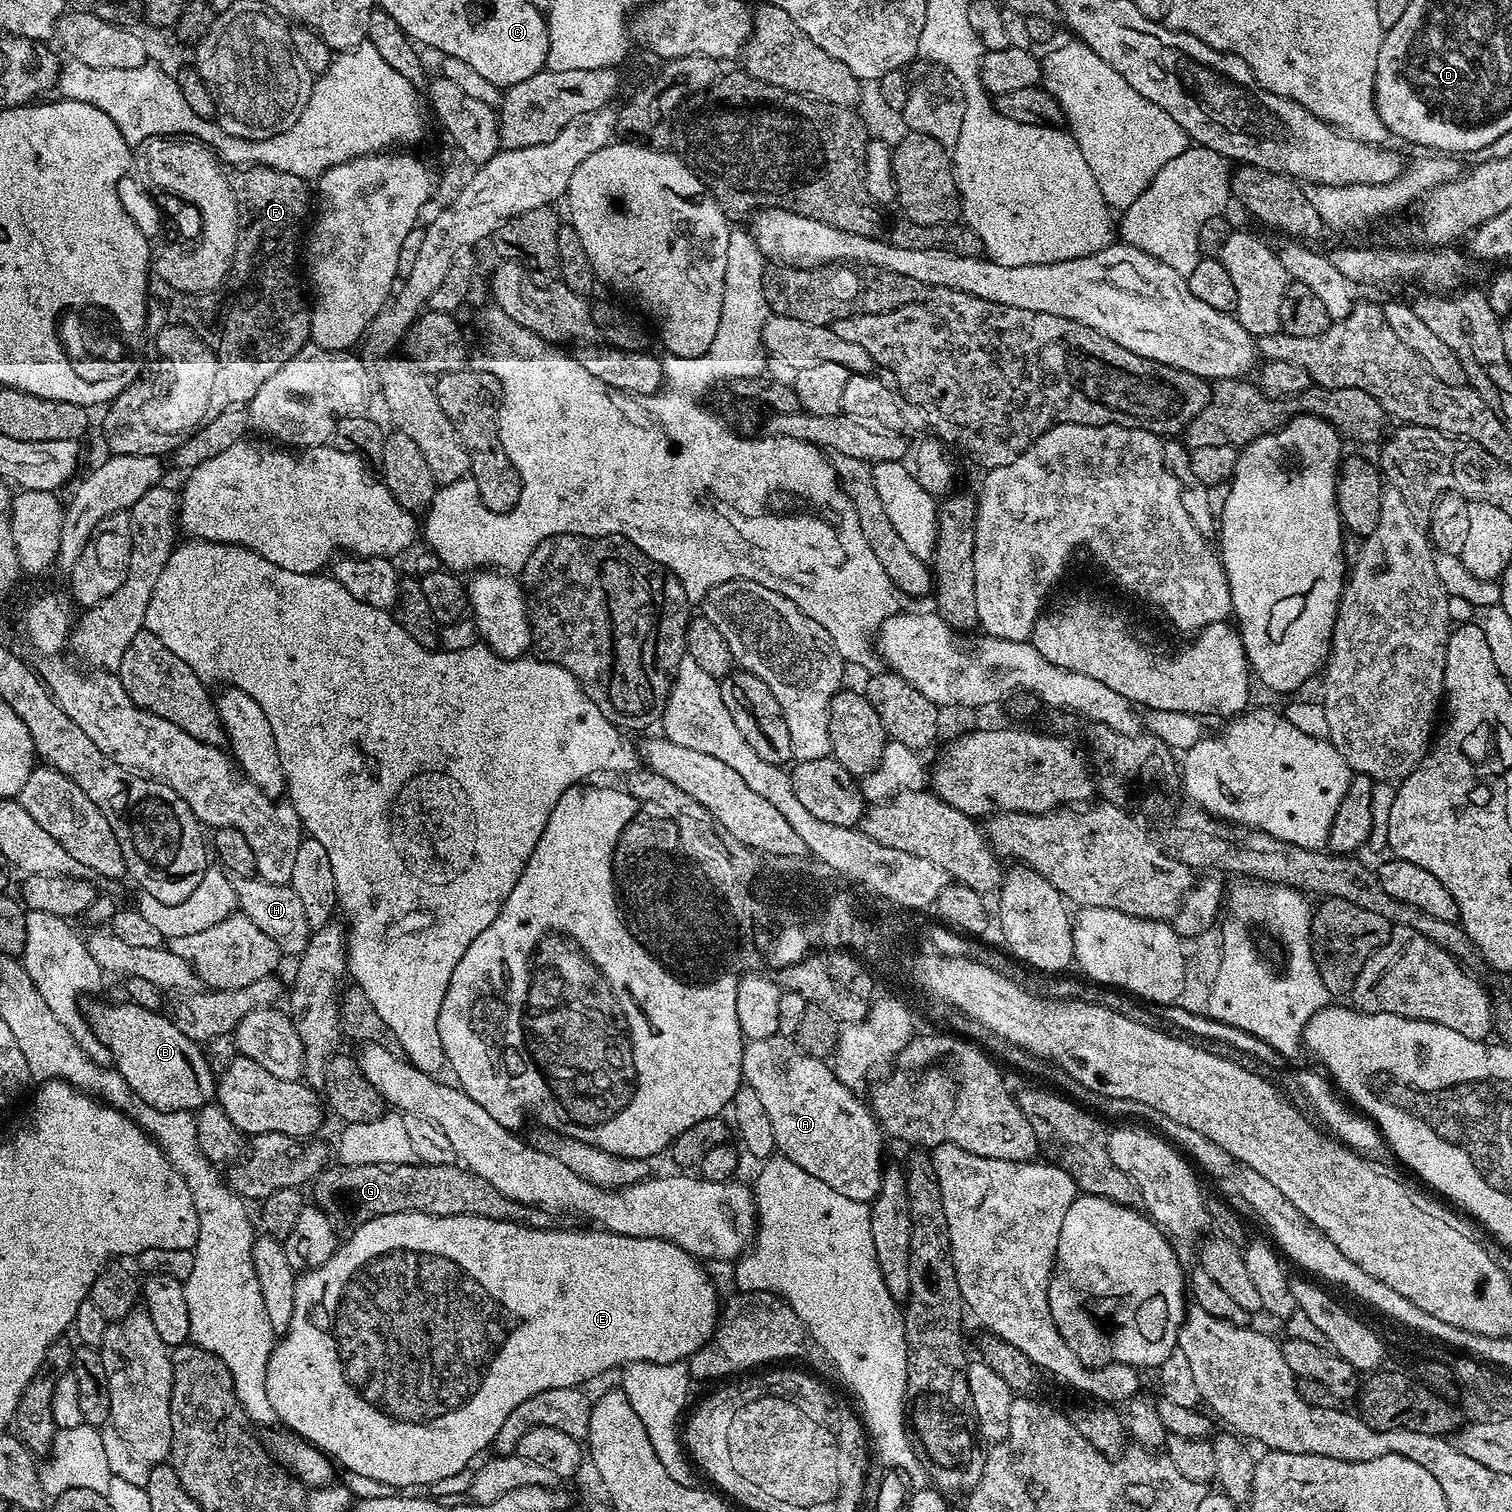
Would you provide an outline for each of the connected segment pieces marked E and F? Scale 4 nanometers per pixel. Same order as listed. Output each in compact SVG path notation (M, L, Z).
M400 1212L386 1214L385 1216L374 1217L370 1222L355 1225L352 1237L348 1241L341 1243L322 1266L311 1268L297 1279L296 1289L294 1290L294 1318L290 1320L288 1331L283 1333L275 1341L270 1362L266 1368L266 1395L270 1397L270 1406L274 1406L274 1414L277 1421L285 1424L289 1433L295 1434L302 1440L307 1440L315 1448L319 1448L325 1456L331 1458L337 1465L340 1464L348 1472L353 1472L356 1476L361 1476L364 1480L377 1480L380 1484L389 1484L392 1490L416 1490L419 1484L429 1486L434 1482L441 1481L442 1478L449 1477L469 1467L479 1452L484 1452L493 1447L498 1430L502 1430L502 1422L510 1418L510 1410L514 1406L522 1406L526 1398L534 1398L542 1390L558 1390L559 1388L574 1388L587 1385L587 1380L592 1380L595 1376L600 1376L603 1372L608 1372L611 1368L616 1370L623 1369L625 1364L634 1362L658 1362L659 1364L678 1364L687 1361L688 1357L695 1354L703 1344L711 1340L716 1333L718 1317L722 1312L722 1300L719 1300L718 1289L712 1283L711 1276L708 1275L705 1265L697 1257L691 1256L686 1250L674 1246L674 1242L666 1242L658 1238L634 1238L633 1236L623 1236L617 1232L606 1232L603 1230L592 1230L596 1232L571 1232L568 1228L527 1228L528 1224L514 1220L491 1220L480 1216L452 1216L438 1217L428 1213Z
M245 168L237 171L234 176L234 187L236 189L236 204L241 210L240 218L240 239L236 241L236 256L232 259L232 271L230 273L230 282L216 289L214 292L207 294L193 294L190 292L179 292L174 290L174 286L170 286L155 272L148 273L148 318L146 321L146 336L152 339L153 349L157 353L172 352L172 340L174 340L174 352L178 352L178 338L180 336L198 336L202 342L198 342L208 356L214 362L214 388L210 388L210 396L206 402L206 418L202 414L202 426L206 426L206 422L214 422L214 418L218 418L218 414L222 414L222 410L227 408L238 408L247 406L254 398L254 394L258 394L259 388L270 378L274 378L274 374L278 374L278 370L282 370L282 366L286 366L286 362L290 362L290 358L294 358L294 354L298 354L298 350L302 350L304 345L309 343L312 331L310 330L310 322L312 321L312 313L310 311L309 301L304 301L300 294L300 282L296 278L296 260L298 264L298 244L296 248L296 239L300 236L300 227L304 224L304 219L309 219L310 208L308 212L308 188L309 181L298 178L294 174L286 174L282 170L274 170L273 168Z

